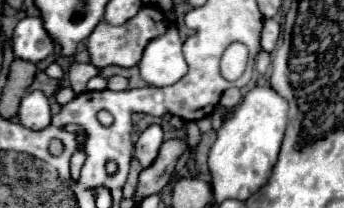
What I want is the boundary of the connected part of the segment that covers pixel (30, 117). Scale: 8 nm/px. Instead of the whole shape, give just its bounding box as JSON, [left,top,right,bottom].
[19,92,51,130]

